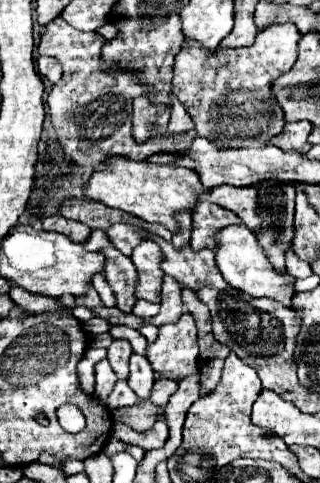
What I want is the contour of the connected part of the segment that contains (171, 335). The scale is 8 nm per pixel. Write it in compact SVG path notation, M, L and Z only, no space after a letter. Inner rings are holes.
M182 314L176 324L160 326L158 340L146 348L146 356L156 372L180 381L198 370L197 327L192 314Z

